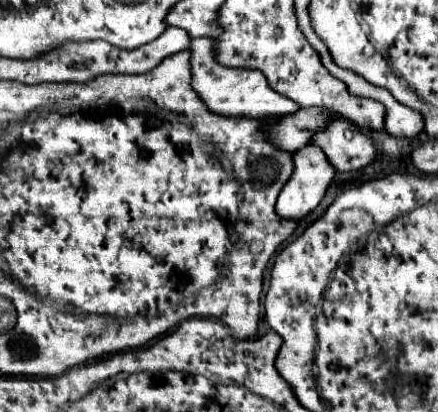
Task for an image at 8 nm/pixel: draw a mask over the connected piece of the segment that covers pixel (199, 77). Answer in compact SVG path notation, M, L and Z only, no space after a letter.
M197 37L191 41L191 73L193 73L191 87L215 113L247 115L259 119L265 115L283 115L299 111L299 105L295 105L295 101L287 101L287 97L279 97L279 93L275 93L271 85L267 85L267 79L259 71L219 65L219 61L215 61L213 37Z

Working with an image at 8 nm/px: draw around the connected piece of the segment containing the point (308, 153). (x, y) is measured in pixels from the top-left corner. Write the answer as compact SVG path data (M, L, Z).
M305 145L303 149L299 149L295 155L295 171L291 175L291 179L287 181L287 185L283 187L279 199L277 199L277 213L281 217L295 217L301 219L305 215L309 215L325 197L325 191L329 189L329 185L333 183L337 169L331 169L331 163L327 161L327 157L323 157L323 151L317 145Z

